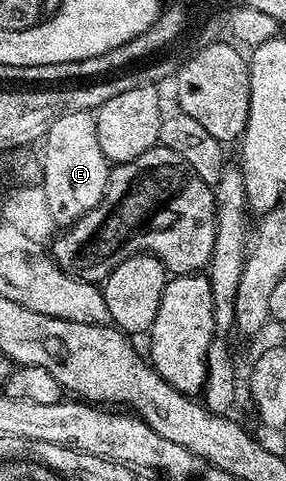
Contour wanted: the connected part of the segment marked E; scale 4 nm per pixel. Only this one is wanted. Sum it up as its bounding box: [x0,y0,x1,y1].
[42,112,110,226]

